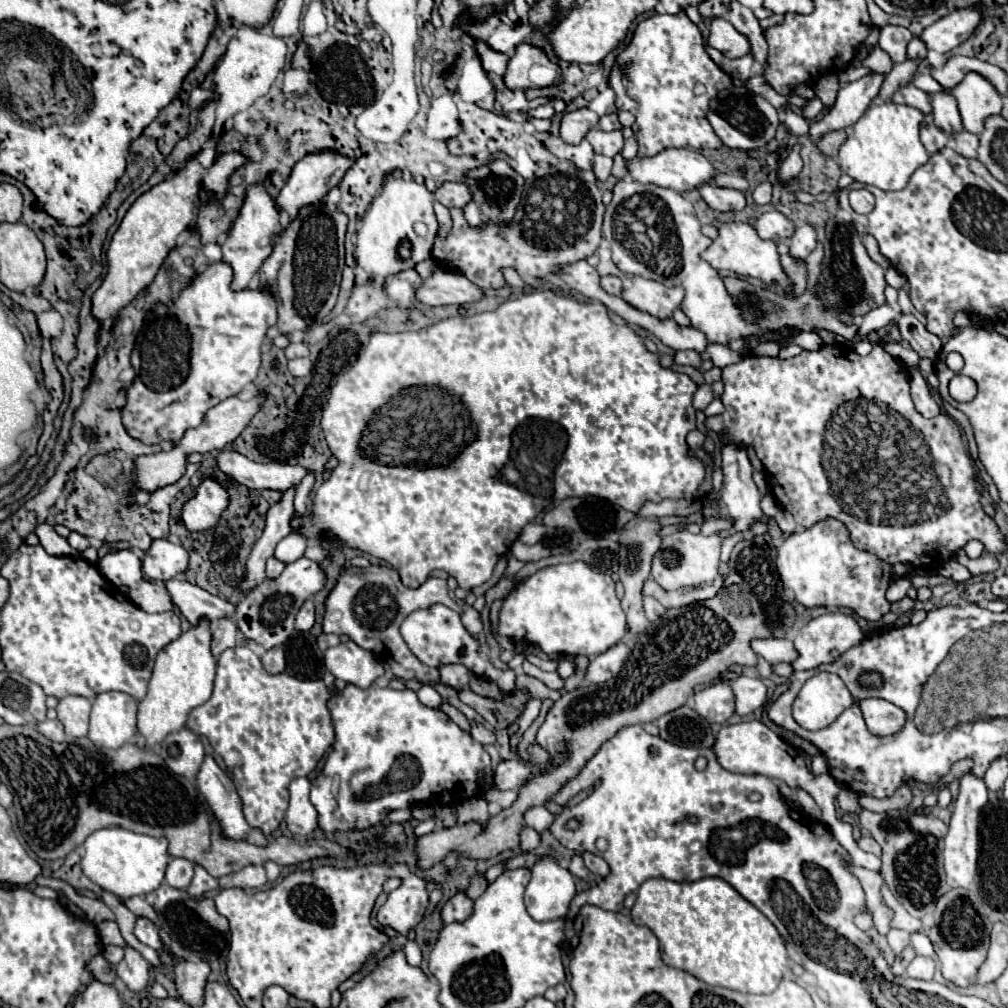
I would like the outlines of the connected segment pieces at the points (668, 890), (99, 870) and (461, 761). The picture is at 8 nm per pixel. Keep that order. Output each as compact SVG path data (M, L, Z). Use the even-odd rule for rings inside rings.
M701 878L697 882L647 880L631 908L631 918L639 926L647 926L659 938L661 960L667 966L679 968L705 984L723 986L749 994L771 994L787 970L787 950L777 928L753 904L749 904L733 886L721 878Z
M103 828L93 832L85 844L85 856L81 858L83 874L99 884L103 890L115 894L121 900L131 896L145 896L157 890L165 878L165 868L169 862L167 840L137 834L125 828Z
M347 684L341 692L333 694L327 702L331 712L335 742L325 758L321 774L311 784L311 804L319 812L319 828L329 832L345 830L367 830L387 818L391 810L411 808L413 804L459 804L471 796L477 796L481 784L493 782L493 768L485 748L463 732L445 712L423 706L413 690L379 688L371 684L369 688L357 688Z

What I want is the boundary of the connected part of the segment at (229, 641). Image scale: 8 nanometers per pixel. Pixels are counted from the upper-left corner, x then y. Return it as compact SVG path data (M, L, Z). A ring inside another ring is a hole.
M215 620L213 628L213 638L211 638L211 654L217 658L223 650L233 648L237 644L237 626L229 620Z

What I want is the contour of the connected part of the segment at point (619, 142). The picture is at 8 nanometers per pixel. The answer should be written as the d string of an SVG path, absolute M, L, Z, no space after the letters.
M593 128L585 138L593 146L595 154L603 154L603 156L613 158L615 154L619 154L623 150L623 134L619 130L603 132L599 128Z

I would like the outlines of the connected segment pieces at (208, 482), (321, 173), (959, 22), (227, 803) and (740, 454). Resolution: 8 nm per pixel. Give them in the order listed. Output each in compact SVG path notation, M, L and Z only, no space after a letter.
M205 478L201 486L195 490L195 494L183 504L181 508L181 520L189 532L207 532L217 526L223 510L229 506L229 492L213 478Z
M317 152L317 154L305 156L303 160L299 160L299 164L293 166L285 186L277 194L277 198L275 198L277 208L281 212L285 212L289 216L289 220L295 220L295 216L299 214L299 210L303 206L319 206L323 202L325 194L333 186L339 184L339 180L347 172L347 168L351 168L351 160L347 160L347 156L339 156L337 152Z
M967 8L963 12L951 12L949 16L937 20L933 26L925 28L919 38L927 50L949 52L971 36L975 24L979 24L979 8Z
M205 756L203 768L197 776L197 788L209 804L215 820L219 822L223 836L231 840L245 838L249 824L243 816L239 794L235 792L231 778L215 764L211 756Z
M721 446L723 452L723 490L721 490L721 498L719 504L723 508L723 512L727 512L729 518L733 518L733 530L735 532L745 532L749 530L753 524L757 524L763 518L761 512L761 494L753 482L753 468L751 462L747 458L745 448L739 446Z

